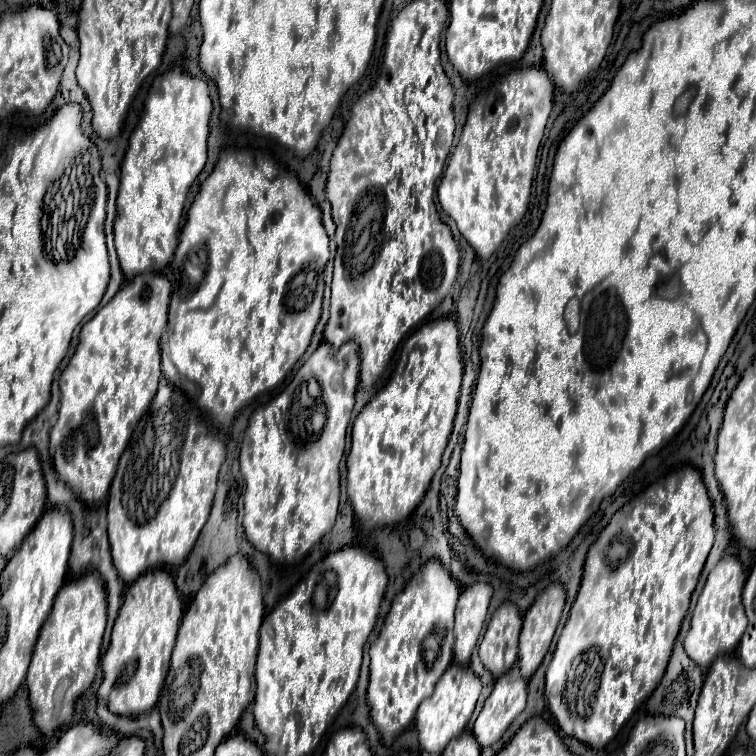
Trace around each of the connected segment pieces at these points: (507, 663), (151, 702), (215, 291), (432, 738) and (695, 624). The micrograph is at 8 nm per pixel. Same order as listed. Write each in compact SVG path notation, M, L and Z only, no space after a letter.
M504 602L494 614L480 642L480 660L494 678L508 672L518 658L522 614L516 604Z
M152 568L130 584L112 630L110 648L102 658L104 680L98 688L98 696L106 702L110 712L136 716L156 706L170 666L180 618L182 600L172 574L162 568Z
M224 148L218 156L218 162L212 170L212 174L206 178L206 182L200 186L190 210L186 224L180 234L180 244L176 248L172 270L174 270L174 292L168 312L168 328L162 336L162 372L164 376L178 388L190 394L192 386L198 386L201 392L198 405L201 411L210 413L212 425L217 432L217 421L222 430L228 430L239 411L248 405L252 399L282 384L286 374L292 370L292 366L300 360L300 356L306 352L312 332L320 320L320 308L322 308L322 294L324 294L324 266L328 262L328 236L322 226L322 214L320 206L306 194L296 174L280 168L272 160L256 160L250 152L238 152L232 148Z
M462 664L448 666L444 676L440 676L440 680L436 682L434 694L428 696L416 712L416 730L418 730L418 740L420 740L422 750L440 754L446 748L448 740L452 740L452 738L460 736L460 732L464 732L464 728L474 712L474 706L478 702L480 688L482 688L482 684L470 666L462 666Z
M724 556L716 568L708 574L706 586L698 598L698 604L692 614L692 628L684 640L684 648L702 670L710 668L712 660L718 654L724 652L734 652L740 636L744 634L746 628L746 616L742 608L742 588L746 582L746 572L742 568L742 562L736 556Z

